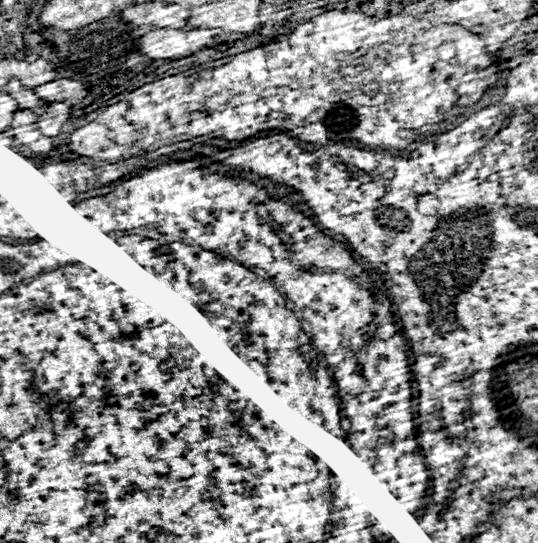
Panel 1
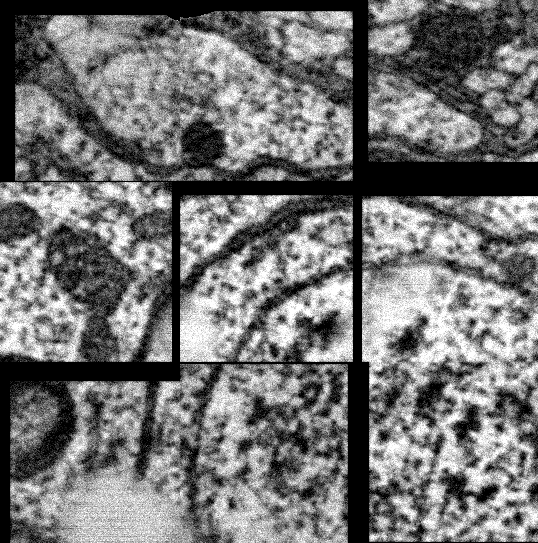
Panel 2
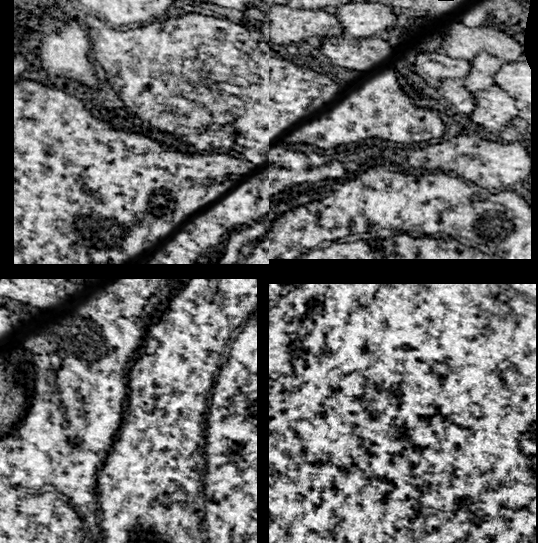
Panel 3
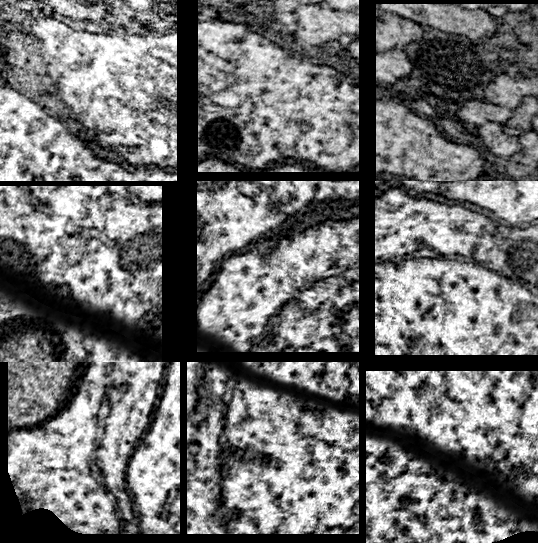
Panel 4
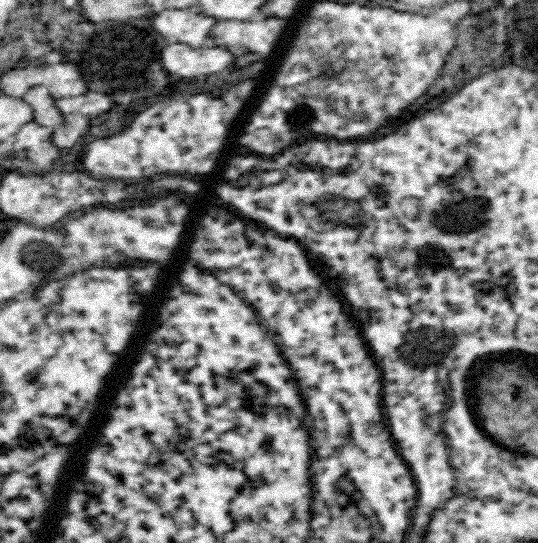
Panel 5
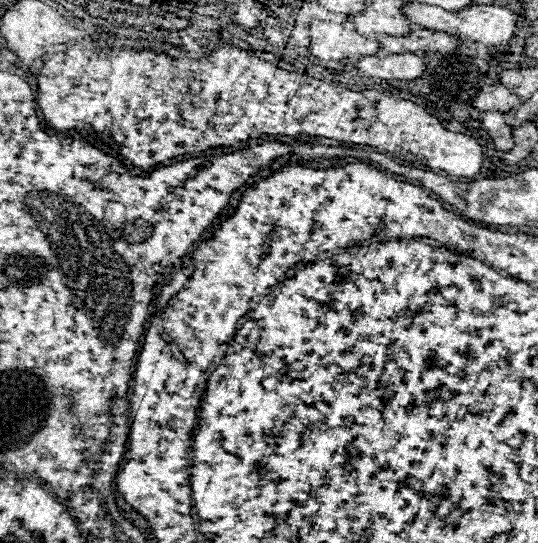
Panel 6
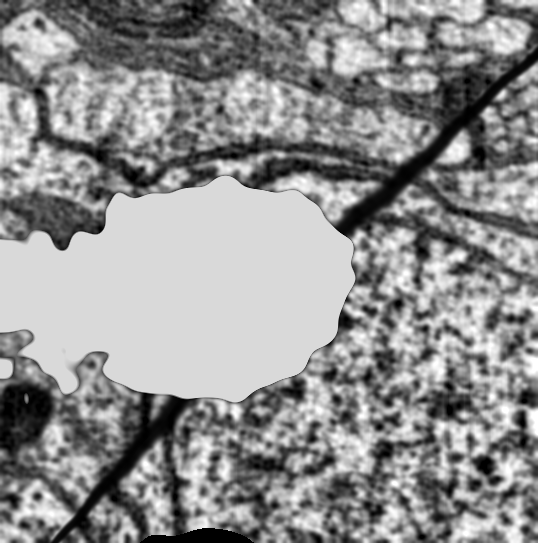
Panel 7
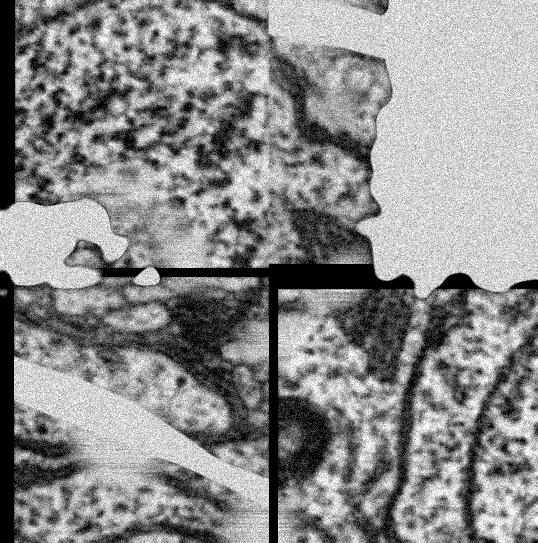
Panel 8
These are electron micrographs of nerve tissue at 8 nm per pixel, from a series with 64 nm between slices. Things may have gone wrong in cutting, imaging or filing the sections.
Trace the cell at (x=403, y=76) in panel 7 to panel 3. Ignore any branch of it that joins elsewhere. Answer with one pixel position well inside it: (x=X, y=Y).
(x=368, y=56)

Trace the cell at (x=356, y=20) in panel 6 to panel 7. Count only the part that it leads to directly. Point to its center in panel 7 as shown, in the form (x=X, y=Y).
(x=401, y=37)

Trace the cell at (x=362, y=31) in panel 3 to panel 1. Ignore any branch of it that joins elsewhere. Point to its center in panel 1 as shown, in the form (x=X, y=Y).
(x=168, y=17)

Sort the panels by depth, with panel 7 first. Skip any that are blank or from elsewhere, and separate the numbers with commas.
7, 6, 8, 1, 2, 4, 5, 3

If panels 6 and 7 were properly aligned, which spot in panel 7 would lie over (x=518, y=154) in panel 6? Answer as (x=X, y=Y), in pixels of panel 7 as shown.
(x=508, y=144)

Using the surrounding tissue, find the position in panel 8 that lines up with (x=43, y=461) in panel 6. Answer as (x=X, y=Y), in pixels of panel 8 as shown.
(x=315, y=495)

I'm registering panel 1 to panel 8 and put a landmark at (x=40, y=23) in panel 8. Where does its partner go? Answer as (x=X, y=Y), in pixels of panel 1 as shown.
(x=239, y=259)

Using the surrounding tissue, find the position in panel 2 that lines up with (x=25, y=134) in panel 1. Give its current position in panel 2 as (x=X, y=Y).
(x=531, y=127)

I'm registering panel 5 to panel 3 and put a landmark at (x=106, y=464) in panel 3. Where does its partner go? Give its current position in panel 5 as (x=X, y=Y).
(x=403, y=467)

